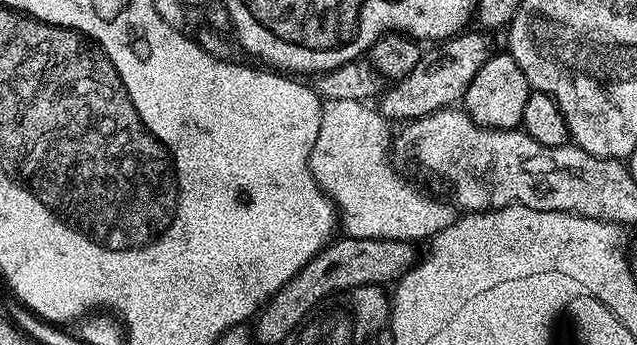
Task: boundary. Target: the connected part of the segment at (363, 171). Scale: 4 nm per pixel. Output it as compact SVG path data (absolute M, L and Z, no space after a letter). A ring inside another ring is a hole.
M325 99L322 103L320 116L320 132L316 132L316 144L312 144L310 153L310 171L316 184L334 203L339 215L340 226L345 237L348 238L383 238L397 242L421 243L420 240L429 240L435 234L444 232L460 216L449 201L437 202L434 198L425 198L418 190L413 190L404 179L398 178L394 166L390 163L392 154L392 130L386 117L378 108L366 102L356 100Z

